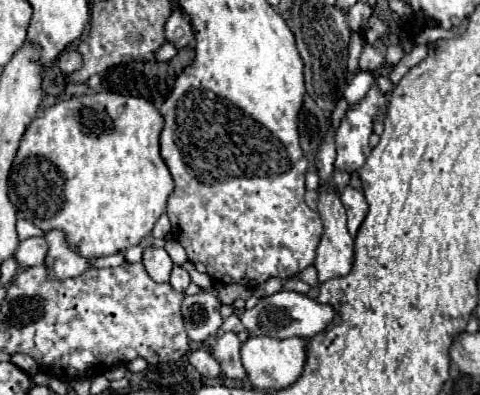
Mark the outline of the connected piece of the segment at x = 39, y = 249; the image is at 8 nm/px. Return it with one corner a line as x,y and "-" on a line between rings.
26,238
18,244
14,258
20,266
28,268
28,266
42,266
44,258
48,252
48,244
44,238

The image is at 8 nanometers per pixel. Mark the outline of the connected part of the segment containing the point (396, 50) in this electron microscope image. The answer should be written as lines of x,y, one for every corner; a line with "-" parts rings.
400,44
388,46
388,50
386,50
386,62
388,62
390,66
396,66
402,56
404,56
404,48
402,48

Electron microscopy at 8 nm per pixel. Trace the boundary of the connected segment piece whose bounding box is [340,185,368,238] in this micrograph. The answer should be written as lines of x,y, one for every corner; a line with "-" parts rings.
349,185
344,188
340,198
342,198
342,204
346,208
346,216
348,216
348,232
354,238
362,220
364,220
364,216
366,216
366,212
368,212
368,202
366,202
362,192
354,190

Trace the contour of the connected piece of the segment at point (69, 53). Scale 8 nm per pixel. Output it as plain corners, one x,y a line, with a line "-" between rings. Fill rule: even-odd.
68,48
60,54
58,58
58,68
64,72
64,74
72,74
76,70
82,68
82,54
74,48

